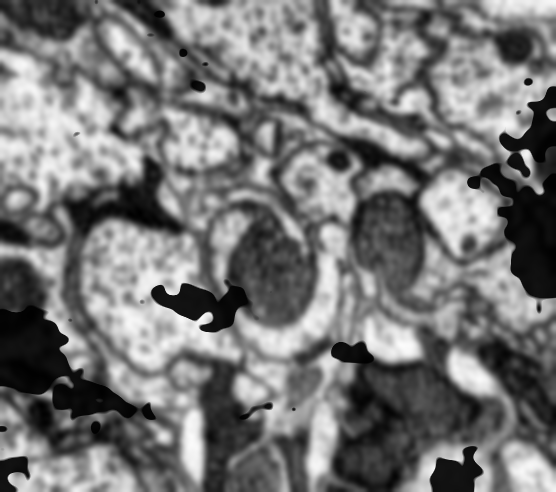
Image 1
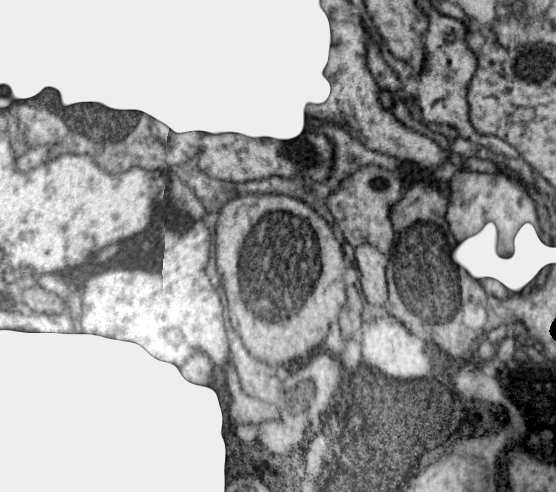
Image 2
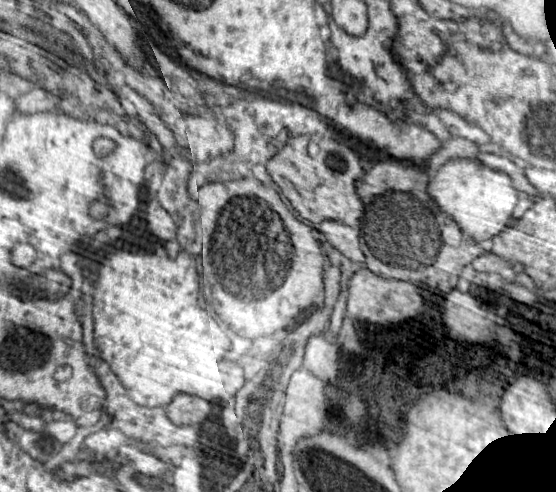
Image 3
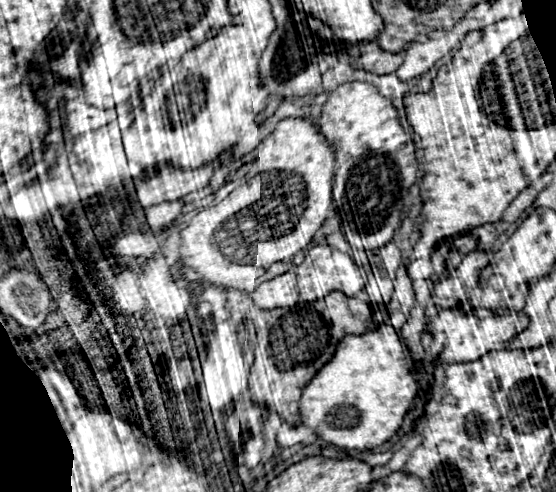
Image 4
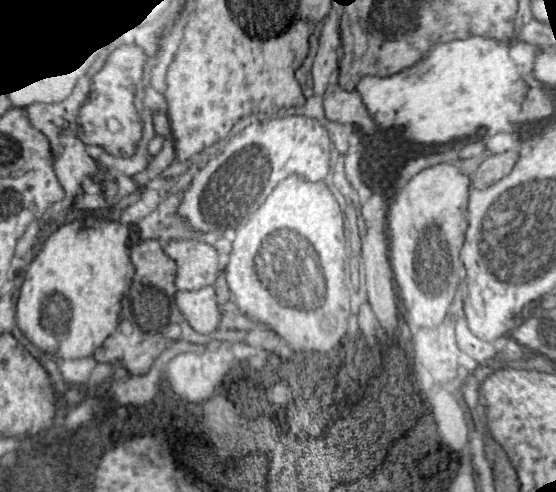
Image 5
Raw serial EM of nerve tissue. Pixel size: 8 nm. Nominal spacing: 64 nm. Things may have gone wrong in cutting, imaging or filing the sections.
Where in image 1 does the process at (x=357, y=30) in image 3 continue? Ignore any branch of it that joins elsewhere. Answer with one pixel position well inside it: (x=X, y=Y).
(x=355, y=31)

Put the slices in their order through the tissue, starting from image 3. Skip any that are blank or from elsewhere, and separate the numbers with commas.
3, 1, 2, 4, 5

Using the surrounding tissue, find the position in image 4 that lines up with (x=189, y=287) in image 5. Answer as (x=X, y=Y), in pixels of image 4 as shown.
(x=301, y=292)

